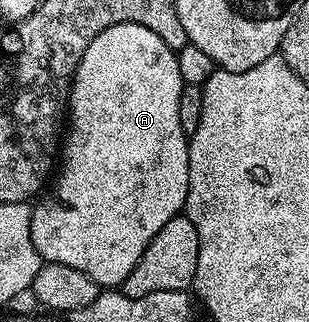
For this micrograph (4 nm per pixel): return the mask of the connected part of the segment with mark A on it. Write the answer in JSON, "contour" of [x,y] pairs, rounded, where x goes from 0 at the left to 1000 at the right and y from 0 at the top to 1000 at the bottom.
{"contour":[[[427,68],[350,84],[324,109],[311,109],[294,140],[265,177],[252,211],[239,224],[220,304],[220,388],[227,376],[227,416],[210,416],[207,447],[194,463],[194,522],[184,528],[188,565],[175,575],[175,602],[152,624],[126,621],[107,640],[97,668],[97,714],[104,717],[104,755],[117,780],[133,792],[139,814],[207,817],[207,829],[246,829],[246,842],[272,842],[307,873],[320,891],[388,891],[401,866],[440,829],[453,792],[505,742],[518,705],[544,693],[544,680],[579,671],[599,652],[602,609],[608,606],[608,481],[615,457],[608,419],[583,394],[583,295],[589,292],[592,245],[583,233],[583,208],[566,155],[550,152],[479,84],[430,78]]]}

